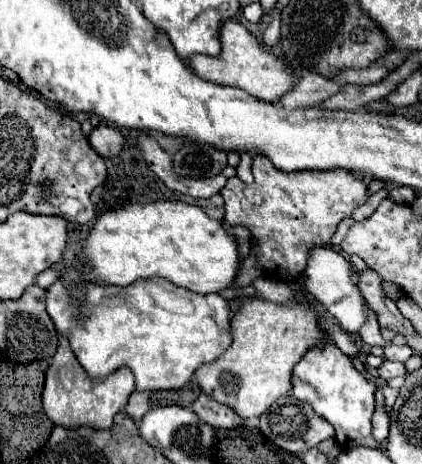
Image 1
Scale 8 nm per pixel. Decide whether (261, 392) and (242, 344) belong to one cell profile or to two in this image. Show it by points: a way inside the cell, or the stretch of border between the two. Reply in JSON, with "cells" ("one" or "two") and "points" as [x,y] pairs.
{"cells":"one","points":[[249,368]]}

